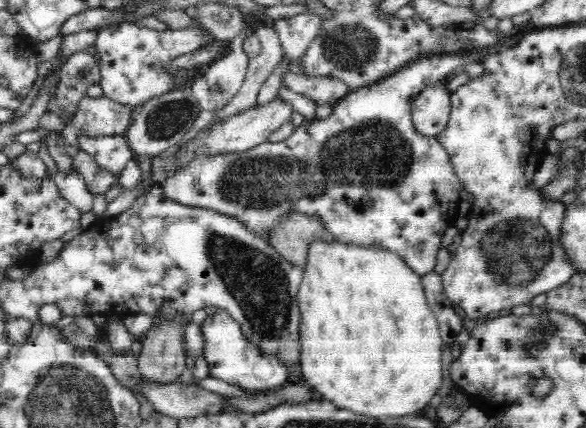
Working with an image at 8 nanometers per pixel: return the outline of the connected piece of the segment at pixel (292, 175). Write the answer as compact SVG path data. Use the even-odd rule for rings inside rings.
M485 48L482 54L470 56L457 56L443 54L439 56L421 57L421 59L409 63L407 67L395 72L393 75L387 76L381 81L375 82L371 86L365 86L358 90L350 91L343 96L333 107L333 113L326 119L313 120L304 123L298 129L294 129L288 139L279 143L268 141L261 145L247 149L241 152L222 152L215 154L200 154L192 161L177 168L171 175L161 183L162 195L182 206L198 207L202 210L213 210L218 214L233 218L247 230L247 232L267 239L269 235L277 233L276 229L293 214L301 214L310 218L319 217L326 225L327 233L333 242L337 242L345 247L357 247L358 249L368 249L385 251L393 253L397 258L401 259L413 273L423 277L434 271L437 263L437 255L442 248L441 239L445 235L446 229L455 226L458 215L459 202L461 201L461 191L464 190L461 181L454 173L453 164L451 164L448 152L437 142L432 139L425 139L422 135L415 134L411 124L411 101L413 97L427 85L435 83L435 81L444 80L452 76L452 72L457 67L464 67L469 62L481 62L486 56L496 54L499 48Z

